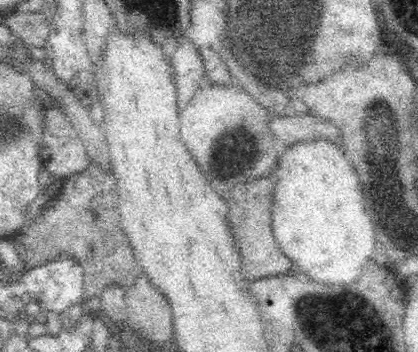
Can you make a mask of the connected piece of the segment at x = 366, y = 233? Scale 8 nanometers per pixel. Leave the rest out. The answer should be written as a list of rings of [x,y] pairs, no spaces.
[[[326,138],[308,139],[306,142],[294,142],[286,146],[276,170],[271,174],[273,184],[273,204],[270,206],[273,220],[273,236],[282,252],[306,273],[310,279],[333,285],[350,282],[350,278],[358,278],[366,258],[376,248],[374,225],[364,210],[363,182],[356,174],[356,168],[346,160],[344,152],[340,152]]]

